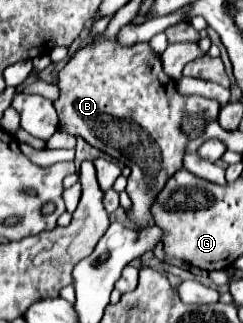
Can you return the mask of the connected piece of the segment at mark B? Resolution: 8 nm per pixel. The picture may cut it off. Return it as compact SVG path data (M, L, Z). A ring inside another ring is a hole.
M115 39L99 41L97 45L89 45L77 51L59 71L59 87L61 87L61 97L53 103L61 123L59 127L71 135L81 135L89 145L95 145L97 149L123 161L131 169L131 175L127 177L127 193L131 199L131 209L127 211L127 219L137 229L155 225L151 215L153 201L157 193L161 193L169 177L173 177L177 171L183 169L185 147L191 141L191 137L185 137L185 133L181 133L181 121L189 117L189 113L205 113L205 117L209 117L205 125L209 125L211 121L217 119L221 105L205 97L179 95L175 91L175 81L163 73L159 57L149 49L147 43L137 43L133 47L119 47Z

